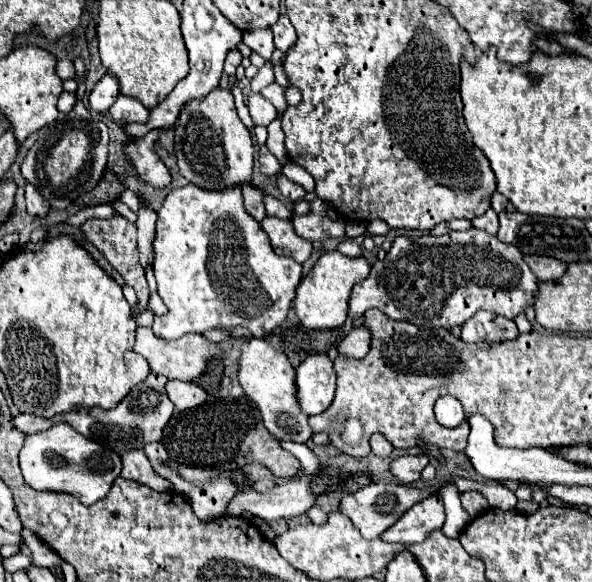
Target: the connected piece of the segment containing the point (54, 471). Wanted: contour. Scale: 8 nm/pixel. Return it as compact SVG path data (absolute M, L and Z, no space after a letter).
M53 424L53 428L45 432L25 436L25 444L19 452L19 466L31 488L65 492L83 504L93 504L111 490L111 484L121 472L121 458L109 448L81 436L69 424Z

